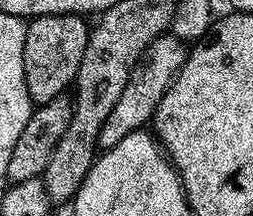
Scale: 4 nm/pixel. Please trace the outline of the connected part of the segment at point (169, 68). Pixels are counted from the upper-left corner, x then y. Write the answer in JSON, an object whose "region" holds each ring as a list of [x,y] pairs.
{"region":[[[172,34],[160,36],[155,42],[151,42],[151,46],[147,46],[135,70],[131,70],[131,78],[127,78],[127,87],[123,90],[123,95],[119,97],[119,102],[115,102],[111,114],[107,114],[107,122],[103,122],[99,130],[98,149],[104,150],[123,142],[127,134],[142,131],[152,121],[163,94],[167,94],[173,79],[185,65],[186,55],[186,45]]]}

